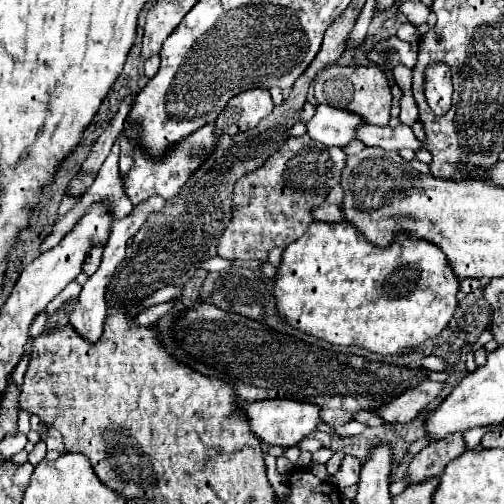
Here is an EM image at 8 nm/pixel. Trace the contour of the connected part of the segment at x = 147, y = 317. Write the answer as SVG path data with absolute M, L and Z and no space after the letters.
M165 302L165 304L157 304L157 306L153 306L153 308L147 308L145 312L141 312L141 314L135 318L135 324L137 324L137 326L149 326L149 324L153 324L159 316L167 314L171 308L173 308L173 302Z

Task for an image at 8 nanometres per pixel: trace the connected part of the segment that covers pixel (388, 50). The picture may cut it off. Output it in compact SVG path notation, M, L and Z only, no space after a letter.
M391 36L382 45L379 50L369 50L367 52L367 58L379 66L379 68L393 68L397 64L403 64L403 66L409 66L413 68L415 66L415 60L417 60L417 45L410 44L400 40L396 36Z

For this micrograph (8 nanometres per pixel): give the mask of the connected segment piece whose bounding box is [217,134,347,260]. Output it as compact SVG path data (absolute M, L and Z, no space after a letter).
M307 134L289 138L263 166L237 180L233 190L233 218L219 238L217 254L227 260L267 260L273 246L285 248L295 242L313 222L309 210L327 198L331 184L339 184L345 158L341 148L321 146Z

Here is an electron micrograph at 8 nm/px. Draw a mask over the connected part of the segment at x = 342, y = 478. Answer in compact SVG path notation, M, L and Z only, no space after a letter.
M345 456L345 460L341 462L341 468L337 470L337 474L331 478L333 484L337 488L345 488L345 486L353 486L357 482L357 474L361 472L361 462L353 456Z

